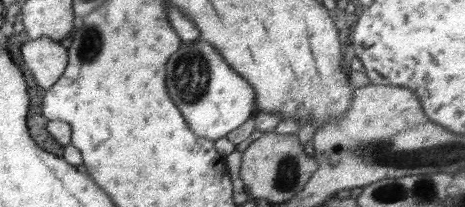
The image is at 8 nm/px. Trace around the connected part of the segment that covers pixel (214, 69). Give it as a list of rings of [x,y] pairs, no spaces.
[[[206,42],[184,44],[168,60],[168,92],[184,108],[188,124],[198,137],[216,141],[242,126],[256,110],[254,89]]]

